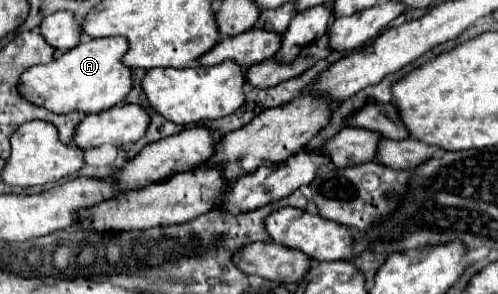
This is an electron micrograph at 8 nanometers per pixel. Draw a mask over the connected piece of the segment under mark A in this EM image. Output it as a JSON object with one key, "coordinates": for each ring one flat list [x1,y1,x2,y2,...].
{"coordinates":[[88,39,48,65,30,67,20,79,20,89,32,103,44,105,54,113,74,109,80,113,100,113,122,103,132,89,132,71,122,63,122,55,126,55,126,39]]}

